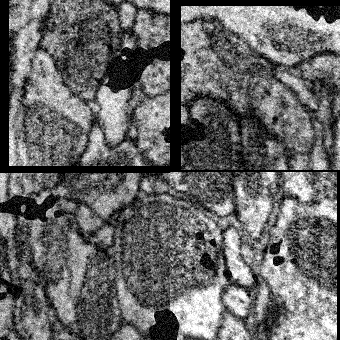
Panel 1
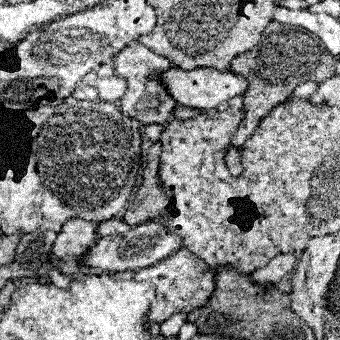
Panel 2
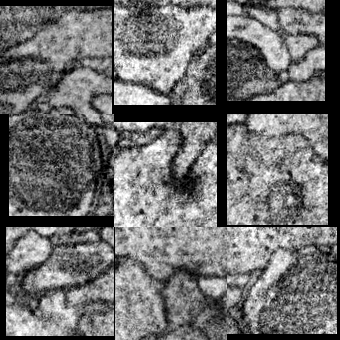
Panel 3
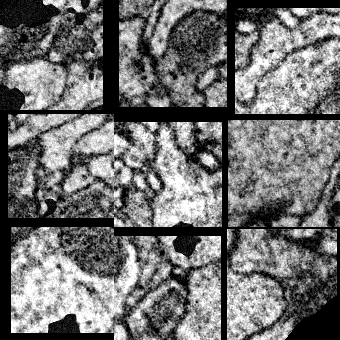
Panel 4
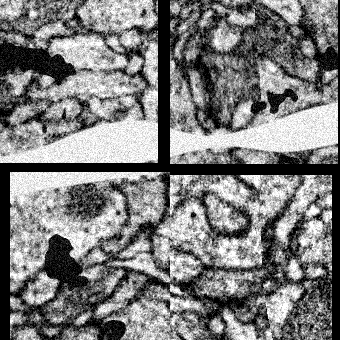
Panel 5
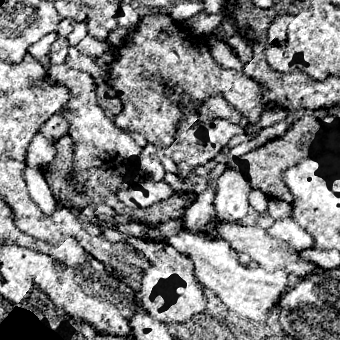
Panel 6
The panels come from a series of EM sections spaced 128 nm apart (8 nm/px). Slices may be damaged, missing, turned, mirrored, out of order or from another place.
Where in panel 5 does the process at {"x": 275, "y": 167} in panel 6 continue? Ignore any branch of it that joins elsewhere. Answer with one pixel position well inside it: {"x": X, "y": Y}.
{"x": 147, "y": 200}

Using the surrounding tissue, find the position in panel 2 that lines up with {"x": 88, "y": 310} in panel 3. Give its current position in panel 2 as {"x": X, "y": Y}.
{"x": 124, "y": 297}

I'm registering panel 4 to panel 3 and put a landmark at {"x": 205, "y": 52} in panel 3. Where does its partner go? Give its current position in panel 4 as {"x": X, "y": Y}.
{"x": 165, "y": 33}

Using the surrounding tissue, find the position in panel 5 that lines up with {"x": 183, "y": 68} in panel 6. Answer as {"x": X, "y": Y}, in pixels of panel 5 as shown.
{"x": 229, "y": 280}

